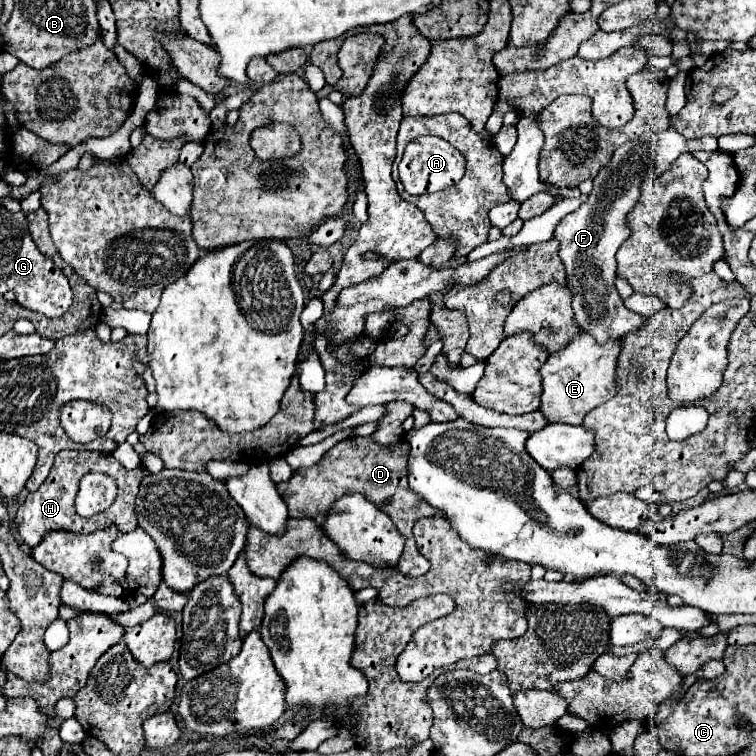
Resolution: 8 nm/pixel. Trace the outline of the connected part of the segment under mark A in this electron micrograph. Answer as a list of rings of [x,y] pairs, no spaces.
[[[421,136],[406,146],[399,163],[399,177],[407,193],[423,195],[455,185],[463,177],[465,165],[464,156],[449,142],[437,136]]]

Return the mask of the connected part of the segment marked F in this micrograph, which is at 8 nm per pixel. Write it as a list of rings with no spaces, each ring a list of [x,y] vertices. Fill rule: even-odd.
[[[673,127],[653,135],[643,135],[635,141],[629,141],[627,145],[621,145],[613,153],[613,159],[607,163],[607,167],[603,167],[601,173],[595,177],[589,199],[581,203],[577,211],[565,215],[559,221],[555,229],[555,239],[561,243],[559,257],[565,263],[567,287],[573,293],[575,323],[581,333],[591,335],[599,345],[621,339],[625,333],[639,329],[645,321],[641,315],[629,311],[623,305],[623,299],[615,289],[615,253],[631,233],[625,225],[625,217],[639,199],[639,185],[643,183],[643,179],[657,177],[659,173],[667,171],[671,161],[675,161],[681,153],[699,149],[717,151],[717,139],[685,139]]]

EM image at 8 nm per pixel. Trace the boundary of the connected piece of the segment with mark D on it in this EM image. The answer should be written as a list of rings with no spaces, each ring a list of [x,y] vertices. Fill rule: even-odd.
[[[349,437],[347,441],[339,441],[331,447],[317,465],[303,467],[293,473],[289,481],[277,483],[279,495],[287,501],[291,517],[313,517],[319,525],[327,515],[327,509],[339,499],[343,493],[367,493],[367,499],[375,503],[383,513],[391,517],[397,531],[405,537],[405,549],[399,557],[399,571],[409,577],[419,577],[429,571],[429,561],[419,553],[413,539],[413,525],[419,517],[439,515],[437,509],[431,509],[421,497],[411,493],[407,485],[407,453],[409,447],[399,443],[399,449],[391,449],[391,453],[383,453],[371,437]]]

